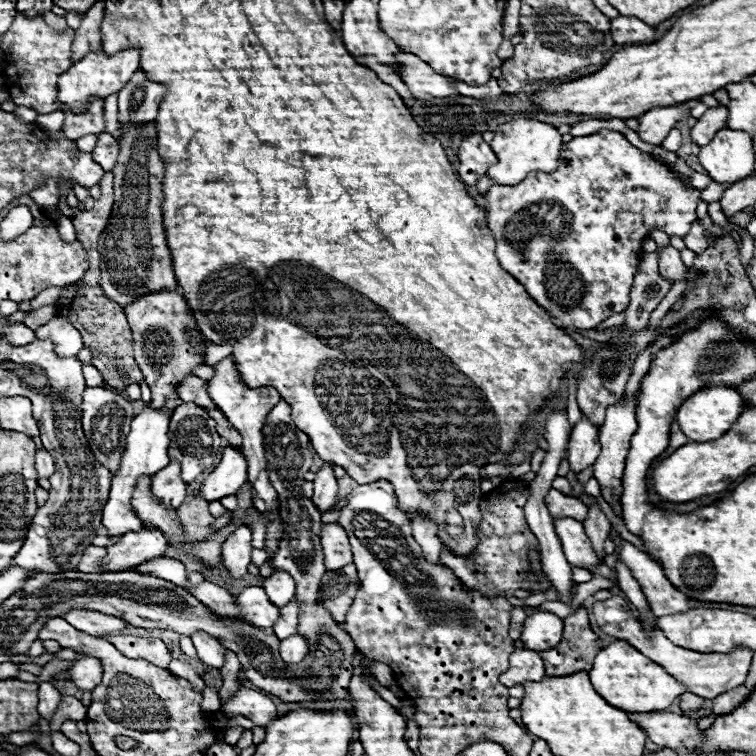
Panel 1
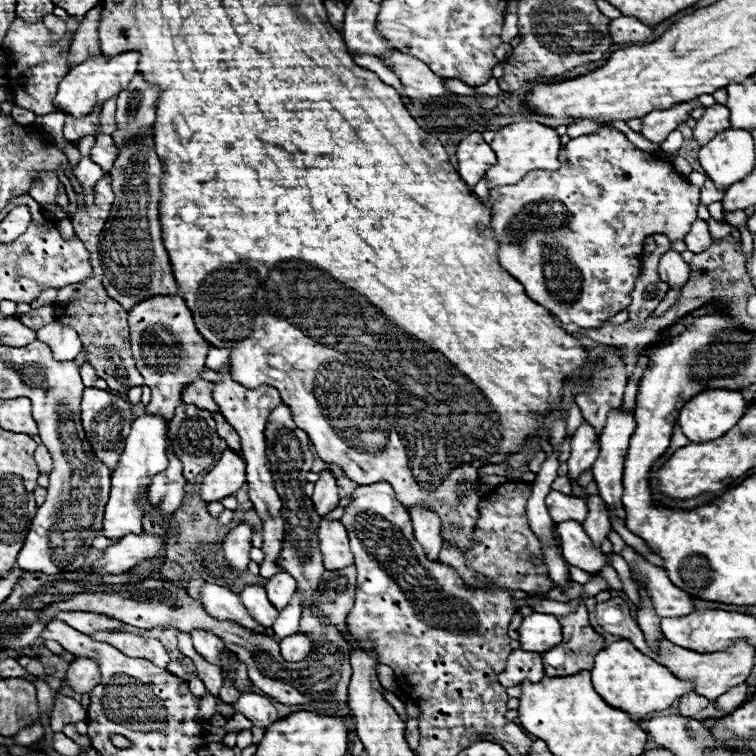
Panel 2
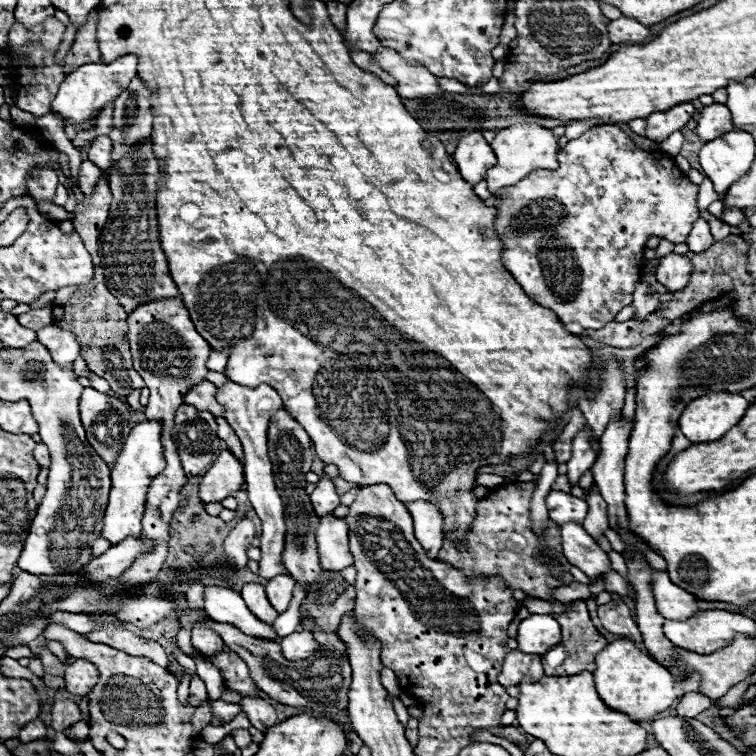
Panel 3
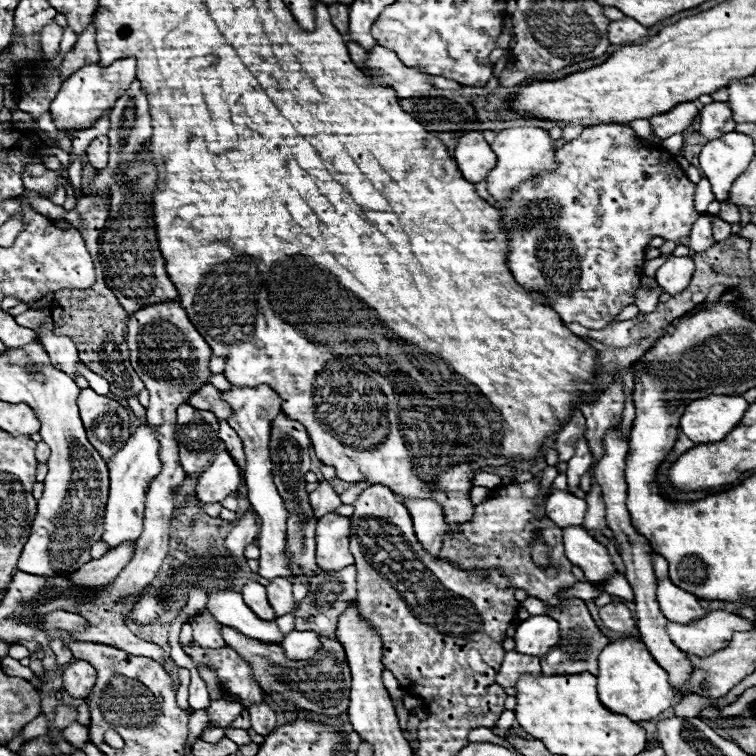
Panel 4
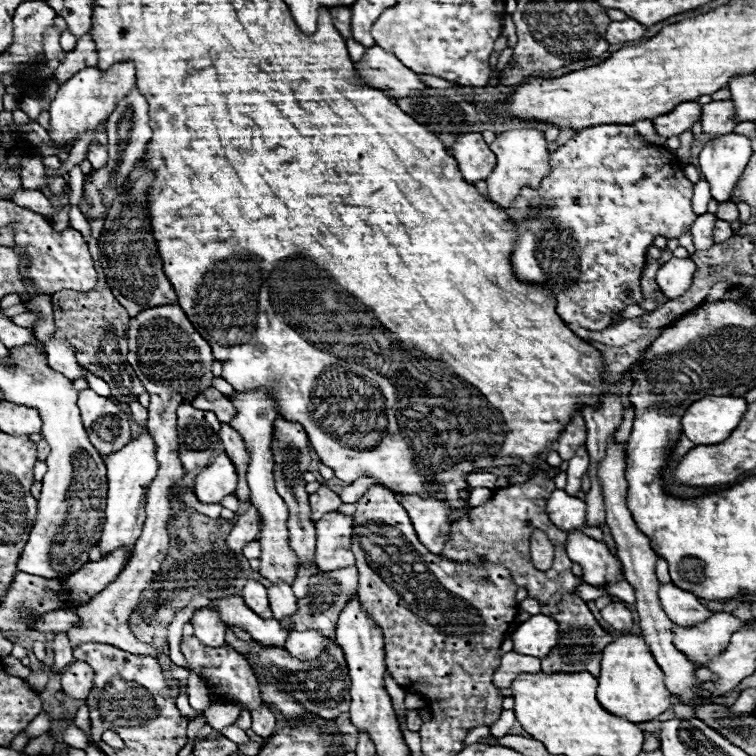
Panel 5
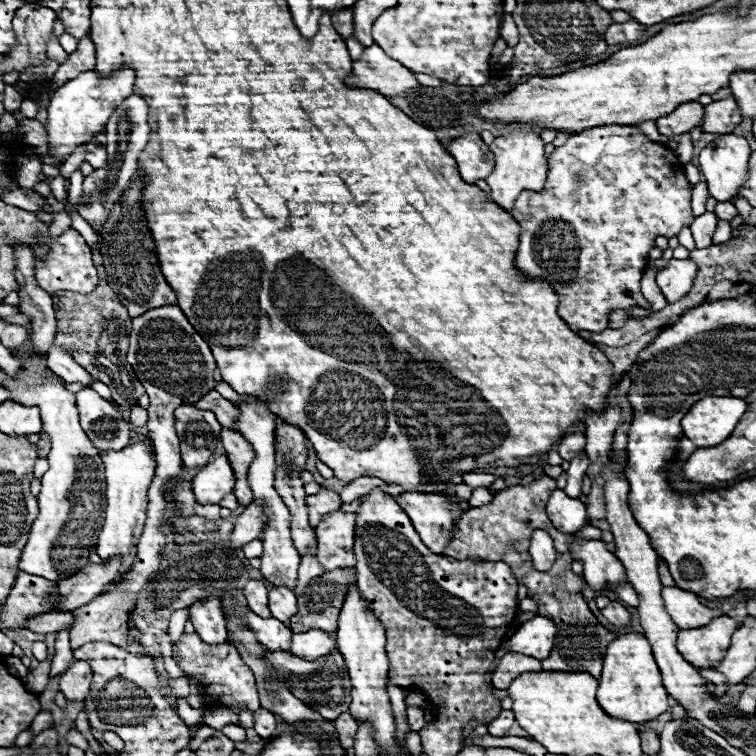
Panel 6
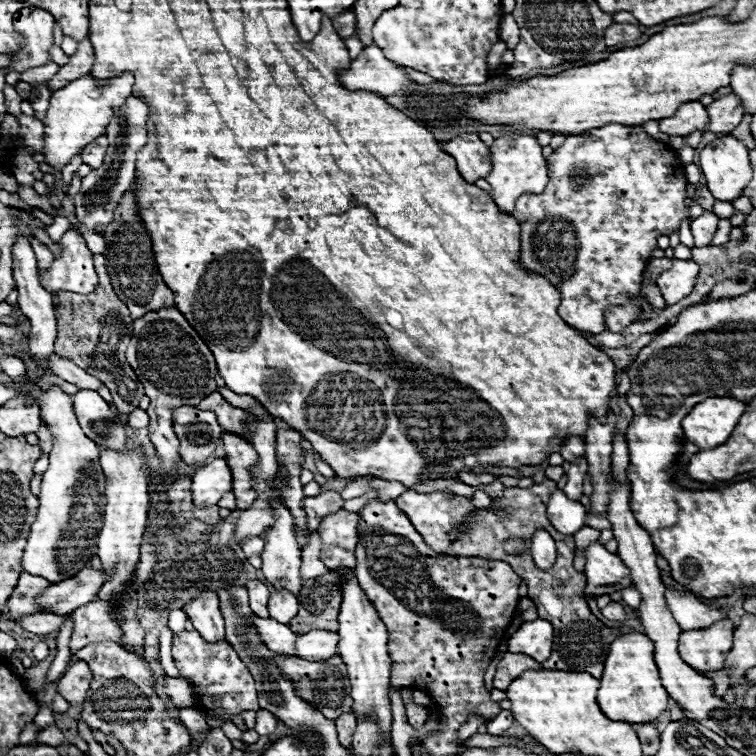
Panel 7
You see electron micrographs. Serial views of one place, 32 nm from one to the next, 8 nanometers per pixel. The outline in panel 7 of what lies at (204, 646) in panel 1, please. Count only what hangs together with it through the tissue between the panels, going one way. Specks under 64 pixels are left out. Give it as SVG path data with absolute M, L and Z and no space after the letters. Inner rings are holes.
M210 590L200 592L190 602L186 602L182 610L194 622L194 628L202 634L204 640L208 642L224 640L224 620L218 608L216 592L210 592Z

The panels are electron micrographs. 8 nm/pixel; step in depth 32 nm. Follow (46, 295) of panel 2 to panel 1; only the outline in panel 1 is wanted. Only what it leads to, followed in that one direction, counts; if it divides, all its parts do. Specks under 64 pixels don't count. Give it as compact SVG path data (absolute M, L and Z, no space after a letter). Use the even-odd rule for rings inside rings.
M56 286L42 290L42 292L40 292L34 300L31 300L31 311L37 310L40 306L50 306L50 304L56 304L56 300L58 300L58 296L60 296L60 290L62 290L62 288L56 288Z

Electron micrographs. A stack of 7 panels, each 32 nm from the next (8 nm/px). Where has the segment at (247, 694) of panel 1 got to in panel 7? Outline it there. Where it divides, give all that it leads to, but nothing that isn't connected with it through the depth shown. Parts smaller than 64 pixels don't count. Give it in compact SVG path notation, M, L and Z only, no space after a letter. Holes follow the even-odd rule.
M258 710L258 714L256 714L256 732L260 736L272 734L276 726L278 726L278 720L276 720L274 714L270 714L268 710Z

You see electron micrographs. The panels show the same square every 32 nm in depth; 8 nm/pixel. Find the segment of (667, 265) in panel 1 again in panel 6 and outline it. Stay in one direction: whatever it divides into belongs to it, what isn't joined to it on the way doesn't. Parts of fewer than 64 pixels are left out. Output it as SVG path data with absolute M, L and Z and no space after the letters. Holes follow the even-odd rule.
M670 260L670 266L656 274L656 282L668 302L676 302L684 298L684 294L692 288L698 266L692 260Z

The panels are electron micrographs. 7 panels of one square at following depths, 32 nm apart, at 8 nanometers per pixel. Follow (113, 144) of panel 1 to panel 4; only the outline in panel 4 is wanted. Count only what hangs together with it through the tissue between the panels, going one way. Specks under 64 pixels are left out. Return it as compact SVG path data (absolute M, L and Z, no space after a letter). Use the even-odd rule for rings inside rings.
M104 134L98 136L98 138L94 138L92 144L88 146L86 156L88 156L88 162L90 162L96 170L104 168L104 166L108 164L108 138L106 138Z

